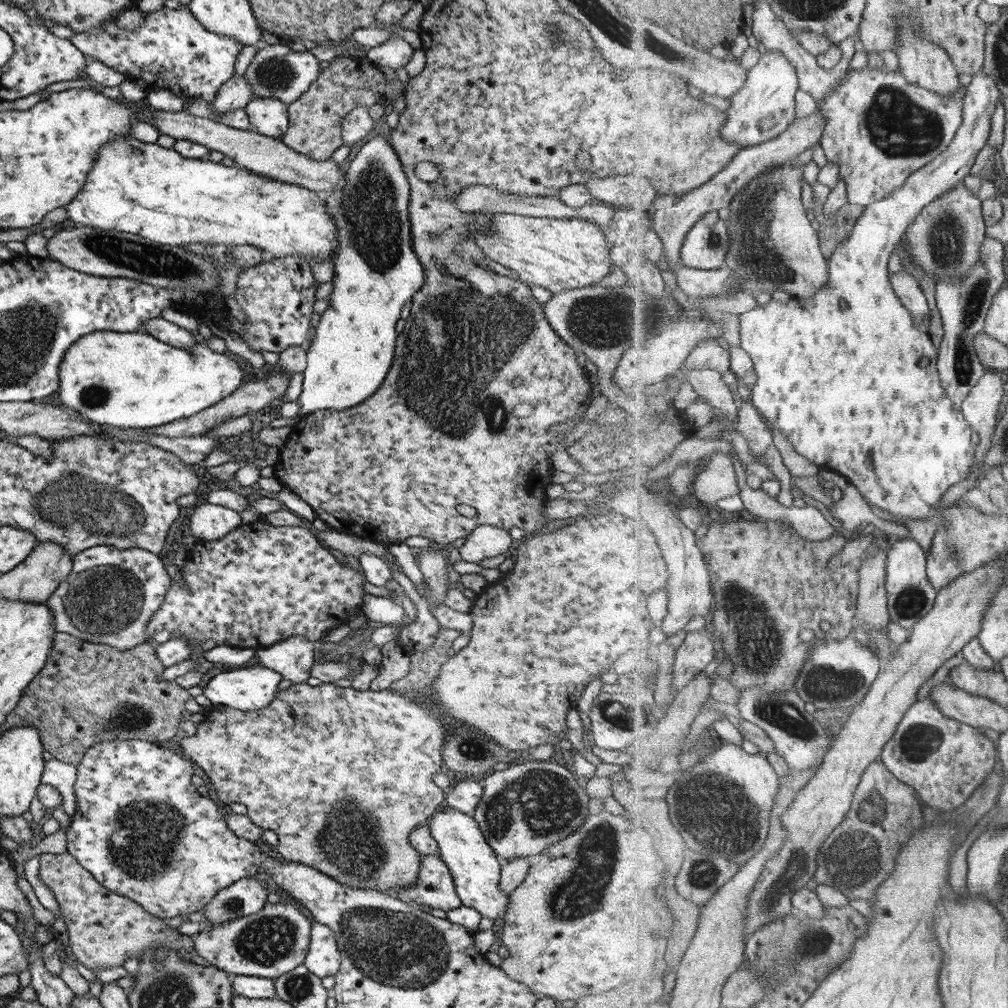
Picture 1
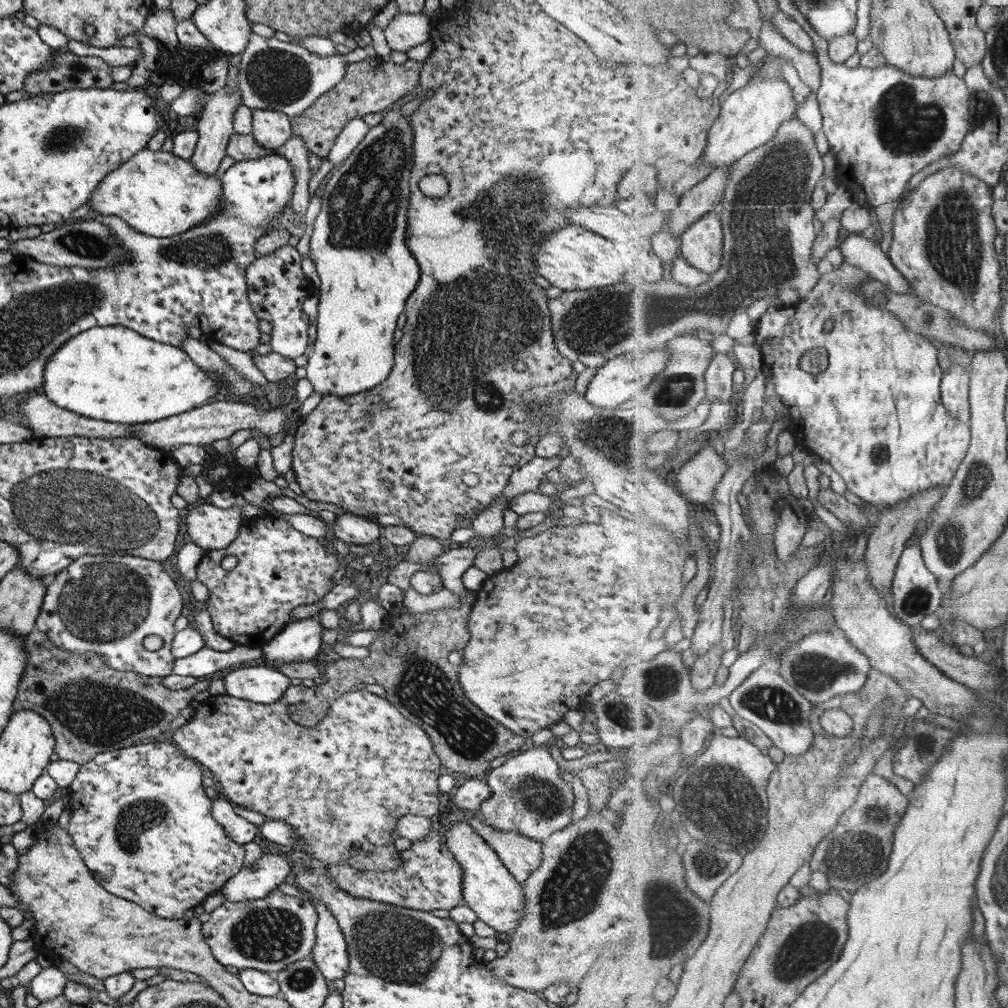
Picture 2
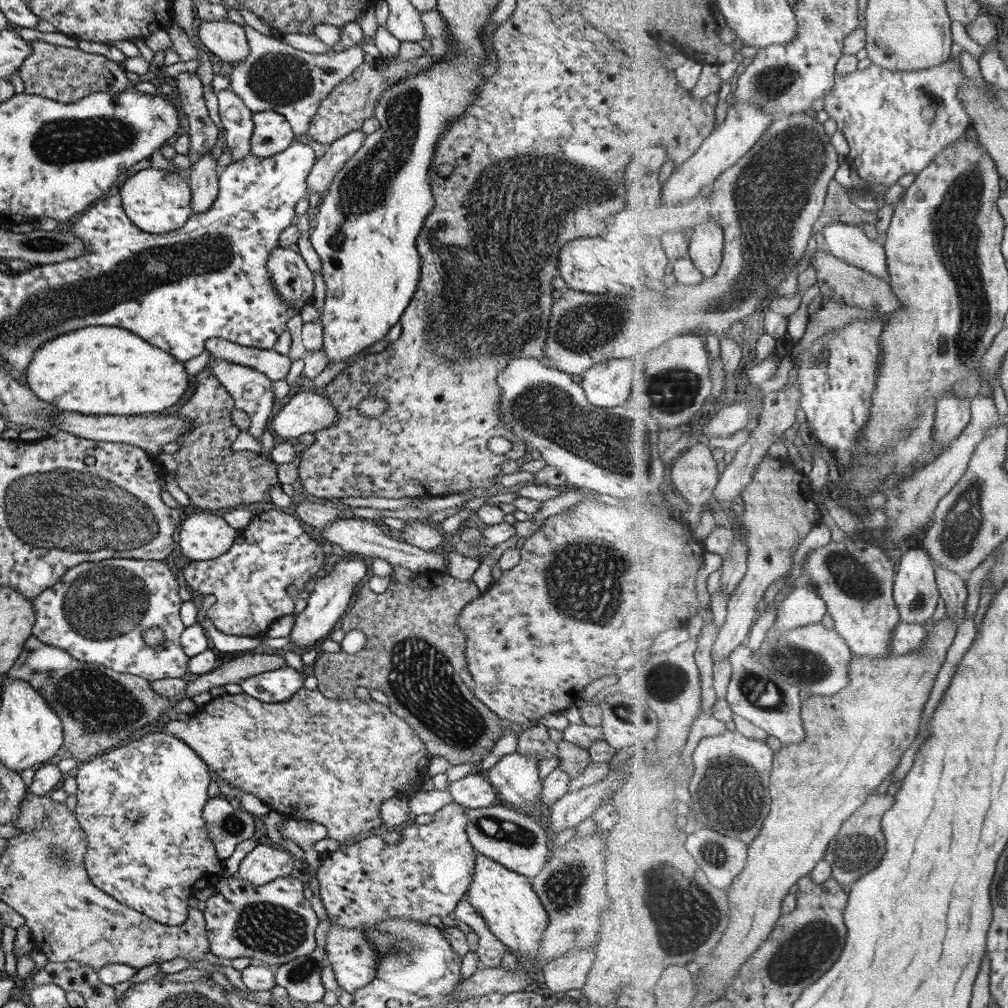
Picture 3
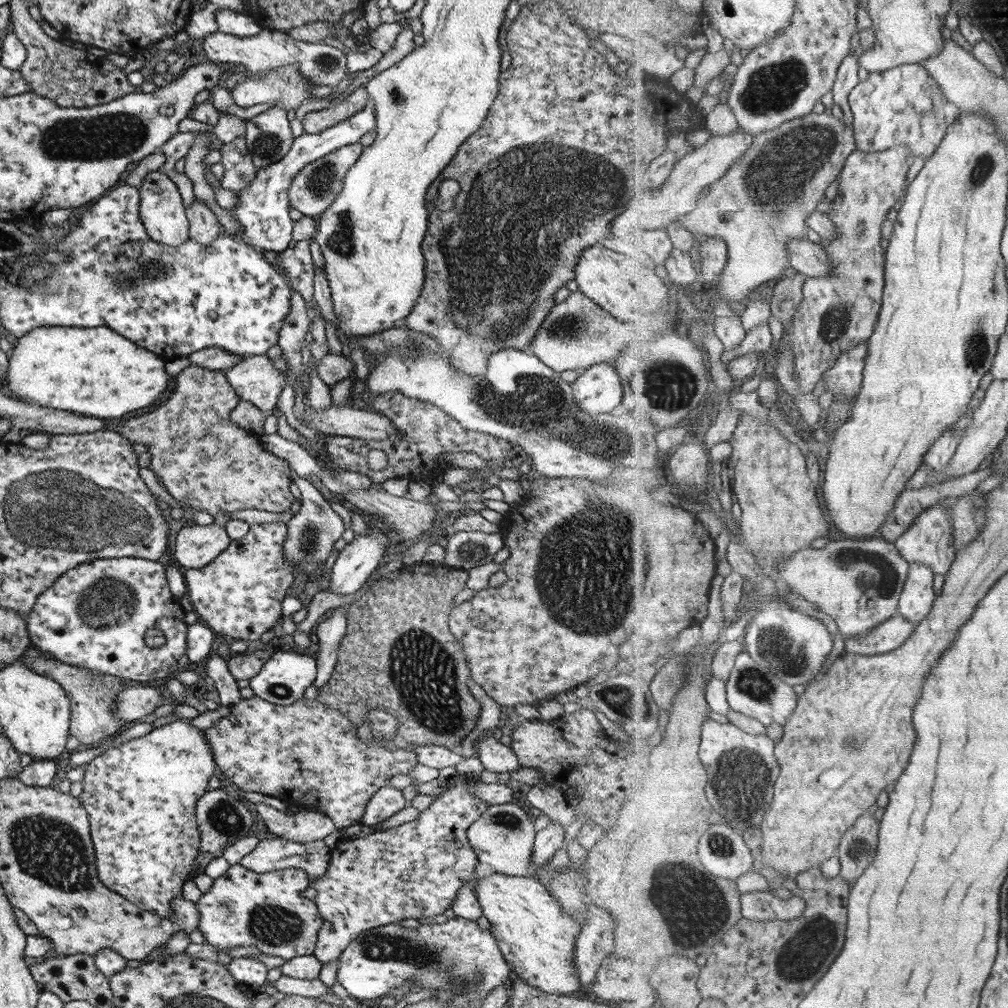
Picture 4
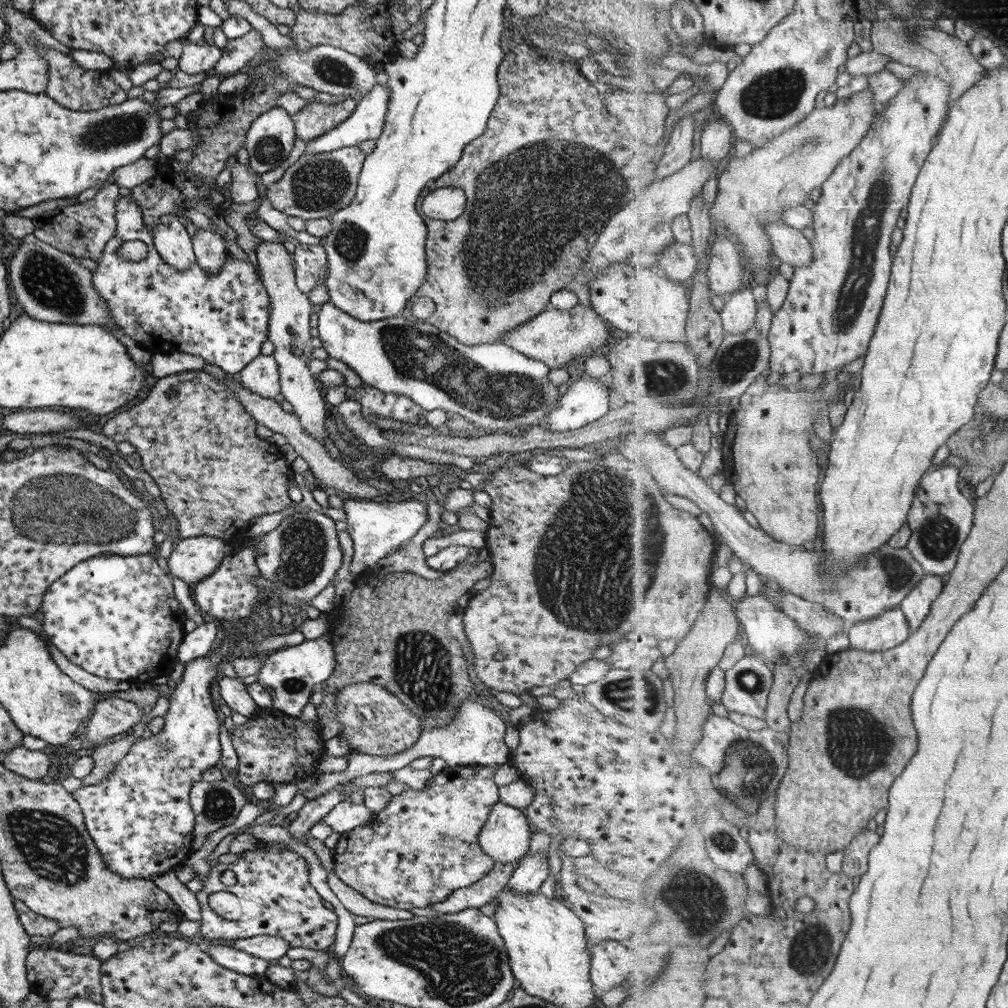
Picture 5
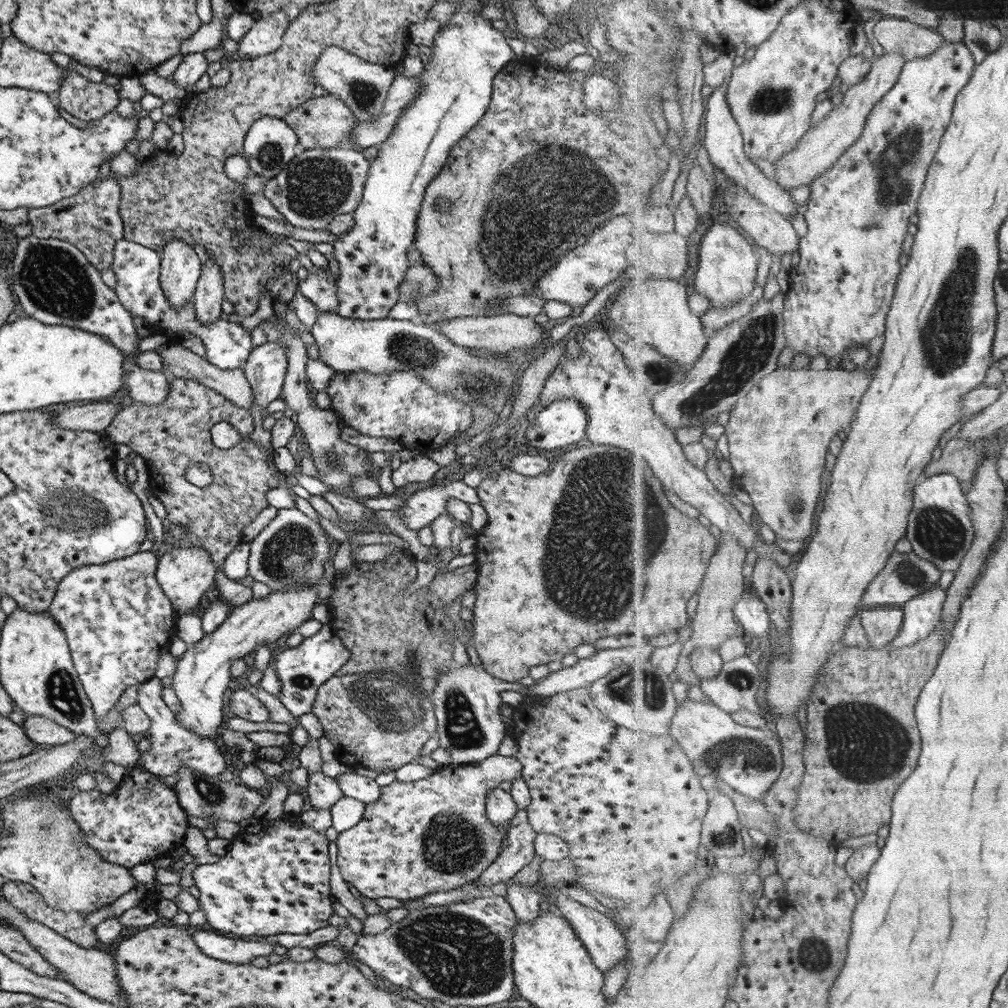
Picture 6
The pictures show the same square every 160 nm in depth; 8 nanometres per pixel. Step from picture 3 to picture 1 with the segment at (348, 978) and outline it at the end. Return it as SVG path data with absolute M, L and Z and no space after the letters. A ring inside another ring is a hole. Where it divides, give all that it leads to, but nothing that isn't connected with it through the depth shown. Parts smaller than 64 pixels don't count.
M313 923L310 928L308 951L303 961L306 969L320 979L323 976L333 976L339 970L340 955L331 929Z

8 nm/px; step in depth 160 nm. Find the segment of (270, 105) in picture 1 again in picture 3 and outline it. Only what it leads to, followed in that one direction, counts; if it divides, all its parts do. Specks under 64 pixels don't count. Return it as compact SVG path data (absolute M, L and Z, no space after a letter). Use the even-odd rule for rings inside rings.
M272 110L252 113L250 152L259 158L269 158L285 150L293 141L294 134L285 117Z

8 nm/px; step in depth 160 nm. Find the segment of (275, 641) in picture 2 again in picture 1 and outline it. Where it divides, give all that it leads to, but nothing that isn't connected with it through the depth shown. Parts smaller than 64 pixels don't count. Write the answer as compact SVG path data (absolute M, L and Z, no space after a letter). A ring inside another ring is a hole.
M295 635L260 649L254 649L261 666L280 674L283 680L305 683L309 669L316 662L316 644L307 637Z

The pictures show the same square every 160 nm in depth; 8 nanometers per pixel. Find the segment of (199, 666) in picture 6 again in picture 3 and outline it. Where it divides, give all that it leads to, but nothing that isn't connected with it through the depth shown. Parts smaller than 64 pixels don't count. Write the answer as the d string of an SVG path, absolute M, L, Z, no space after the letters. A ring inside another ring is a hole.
M164 731L149 732L145 736L141 736L139 740L135 740L134 742L128 741L123 746L109 749L102 754L97 754L87 762L79 764L78 769L72 774L76 784L76 803L73 812L80 826L79 830L85 834L86 851L83 862L87 876L93 883L93 886L96 886L117 902L148 916L155 922L169 926L182 924L187 918L187 900L189 900L189 897L193 897L194 893L197 890L201 890L201 888L213 887L221 876L223 876L223 859L216 857L213 843L211 843L209 834L205 830L205 823L202 817L202 808L208 799L207 787L210 783L208 770L208 766L203 764L197 753L189 749L189 746L186 746L185 742L181 742L177 738L173 738L173 736L166 735Z

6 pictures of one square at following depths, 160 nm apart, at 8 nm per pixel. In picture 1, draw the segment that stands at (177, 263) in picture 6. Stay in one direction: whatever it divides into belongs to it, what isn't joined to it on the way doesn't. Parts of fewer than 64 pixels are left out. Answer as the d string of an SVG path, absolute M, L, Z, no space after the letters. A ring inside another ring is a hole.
M114 136L112 140L106 142L99 150L96 161L93 163L91 170L86 174L85 184L81 187L81 190L74 195L72 201L69 204L63 206L67 211L65 220L69 220L75 223L76 226L89 226L97 228L97 230L116 231L125 234L135 234L140 238L146 240L158 242L158 244L174 245L177 247L189 246L189 244L222 244L223 246L229 246L230 248L237 246L255 246L255 248L268 252L273 258L281 258L281 256L299 256L308 260L321 259L326 262L332 262L333 254L331 250L337 250L337 229L331 221L326 208L324 207L324 199L322 194L317 194L311 190L307 190L301 186L291 185L287 182L281 182L265 175L257 175L246 167L238 165L232 165L225 167L219 162L211 162L206 158L192 159L183 158L180 154L177 154L171 147L163 148L156 143L142 143L137 141L133 137L127 136Z

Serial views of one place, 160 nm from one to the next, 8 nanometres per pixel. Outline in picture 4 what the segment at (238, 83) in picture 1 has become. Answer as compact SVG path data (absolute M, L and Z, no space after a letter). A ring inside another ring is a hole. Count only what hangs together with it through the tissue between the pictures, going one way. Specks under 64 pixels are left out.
M194 198L193 203L184 211L188 221L188 236L191 241L209 244L219 233L217 218L202 202Z

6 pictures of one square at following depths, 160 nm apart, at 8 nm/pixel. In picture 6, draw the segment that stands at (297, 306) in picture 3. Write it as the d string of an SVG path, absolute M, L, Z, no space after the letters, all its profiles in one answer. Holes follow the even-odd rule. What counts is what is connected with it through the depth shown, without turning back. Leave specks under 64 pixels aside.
M310 265L306 279L297 281L297 292L309 299L317 312L337 314L335 282L335 275L329 271L328 265L320 269Z

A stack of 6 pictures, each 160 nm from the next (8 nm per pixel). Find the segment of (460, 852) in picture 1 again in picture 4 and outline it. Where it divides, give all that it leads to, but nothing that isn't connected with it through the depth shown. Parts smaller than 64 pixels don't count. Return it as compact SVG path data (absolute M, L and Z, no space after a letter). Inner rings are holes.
M503 873L476 878L474 890L482 915L489 922L491 936L513 976L545 994L570 995L579 990L574 960L574 942L580 931L571 918L534 876Z

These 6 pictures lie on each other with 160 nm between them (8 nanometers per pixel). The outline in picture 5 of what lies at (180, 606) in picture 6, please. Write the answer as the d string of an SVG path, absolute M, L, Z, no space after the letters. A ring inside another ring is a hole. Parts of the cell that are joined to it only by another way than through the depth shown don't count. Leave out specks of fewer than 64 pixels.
M213 536L181 538L162 565L167 574L191 588L195 582L213 574L230 549L225 541Z

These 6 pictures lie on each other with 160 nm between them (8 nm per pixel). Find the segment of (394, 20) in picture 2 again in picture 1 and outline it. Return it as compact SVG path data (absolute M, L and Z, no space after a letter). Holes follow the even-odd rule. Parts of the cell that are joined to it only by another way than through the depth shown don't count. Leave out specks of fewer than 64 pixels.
M397 35L382 42L379 46L369 47L364 56L378 69L399 68L407 64L413 52L412 46Z

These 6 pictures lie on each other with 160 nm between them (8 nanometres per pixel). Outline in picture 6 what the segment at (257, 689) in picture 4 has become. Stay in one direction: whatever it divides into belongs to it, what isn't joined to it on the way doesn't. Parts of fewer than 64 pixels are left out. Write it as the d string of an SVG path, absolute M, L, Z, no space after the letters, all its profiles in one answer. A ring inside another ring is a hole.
M328 623L313 635L304 638L295 648L288 648L271 659L279 680L282 682L277 698L293 717L311 713L317 689L331 678L348 659L350 650L332 632Z

